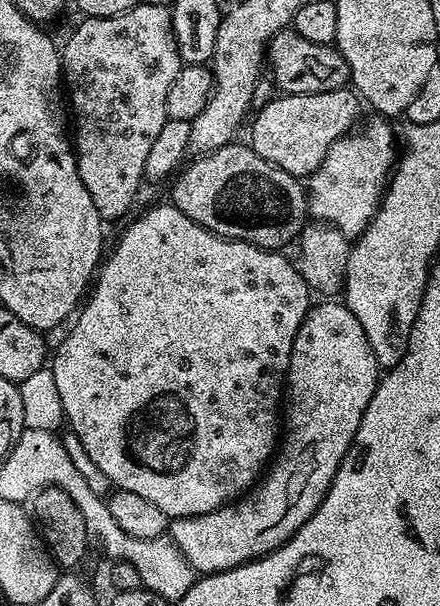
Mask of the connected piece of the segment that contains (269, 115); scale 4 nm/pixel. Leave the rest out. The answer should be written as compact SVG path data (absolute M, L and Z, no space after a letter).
M348 88L321 94L273 96L255 111L250 139L252 151L295 178L307 179L320 167L337 138L353 125L352 117L359 112L360 106L361 99Z

